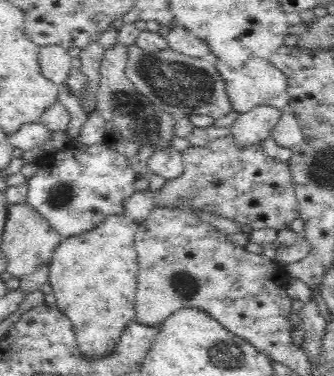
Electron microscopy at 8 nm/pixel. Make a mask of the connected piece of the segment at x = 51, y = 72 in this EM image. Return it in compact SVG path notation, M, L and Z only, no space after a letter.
M53 44L39 48L39 63L42 75L60 88L66 85L71 69L68 49Z

